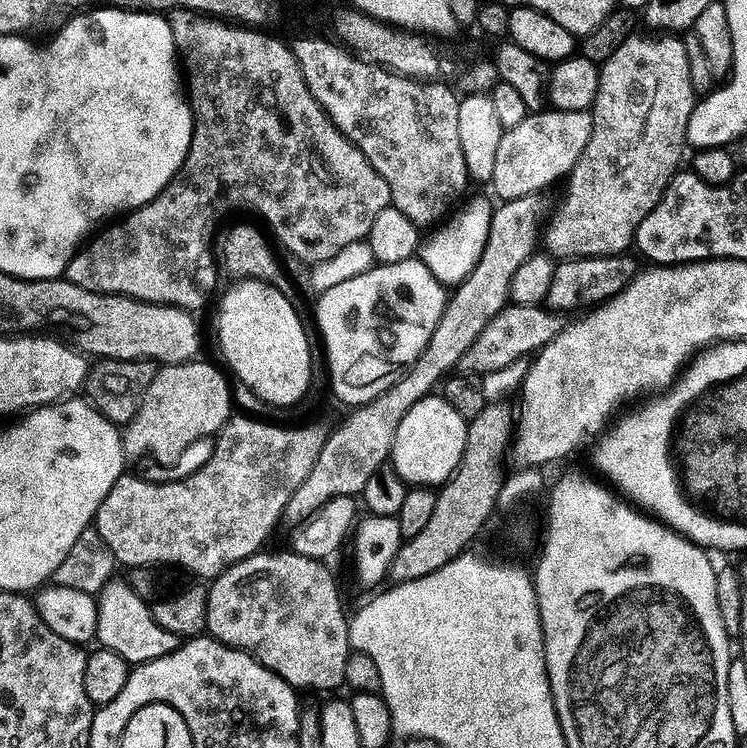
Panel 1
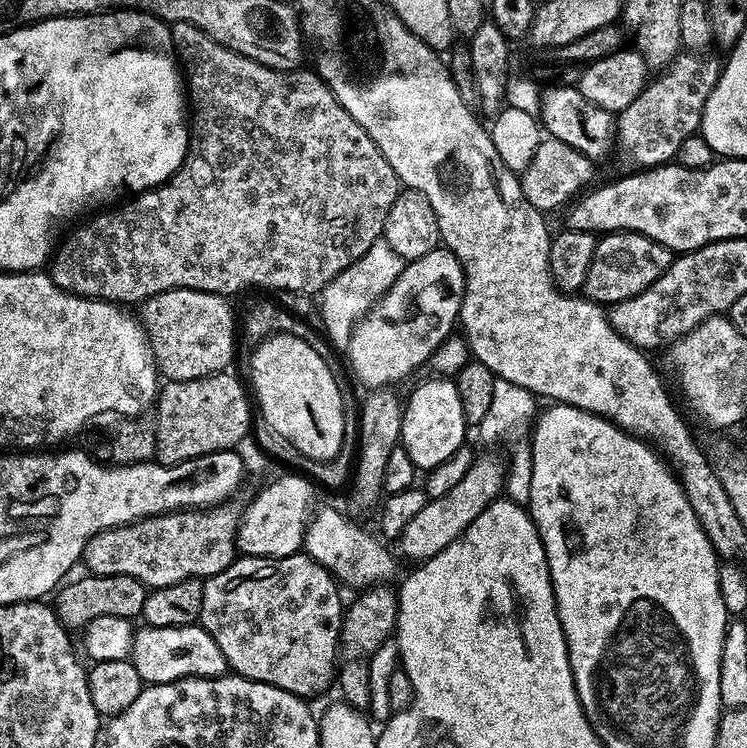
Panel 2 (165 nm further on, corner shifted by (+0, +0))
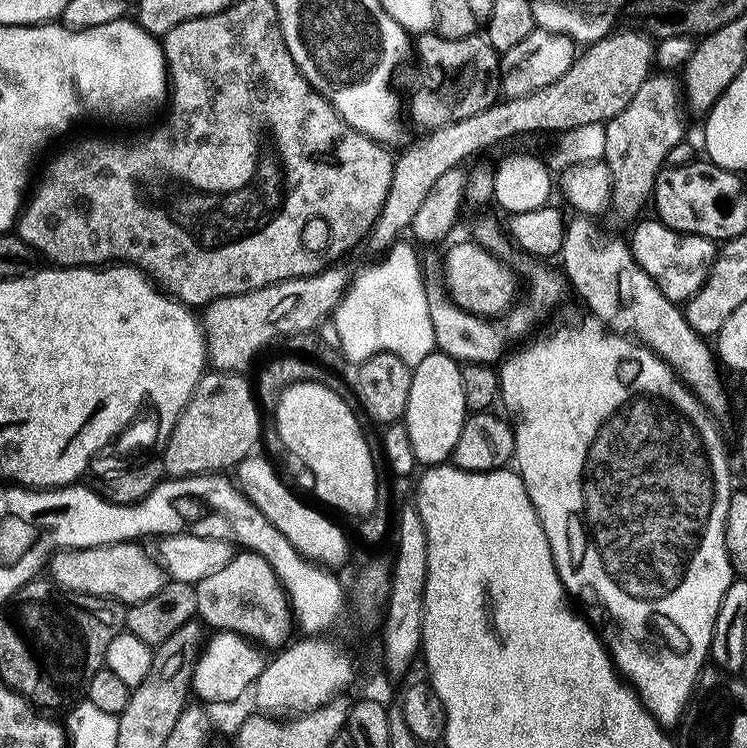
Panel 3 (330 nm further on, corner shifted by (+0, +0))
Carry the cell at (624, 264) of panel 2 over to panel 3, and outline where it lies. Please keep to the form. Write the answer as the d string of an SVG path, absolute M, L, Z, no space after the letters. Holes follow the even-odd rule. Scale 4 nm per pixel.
M659 219L644 220L630 235L632 254L638 266L650 276L670 298L670 302L681 306L687 305L706 286L706 282L712 273L712 267L716 265L718 255L717 241L707 240L701 236L691 236L676 232L660 223Z

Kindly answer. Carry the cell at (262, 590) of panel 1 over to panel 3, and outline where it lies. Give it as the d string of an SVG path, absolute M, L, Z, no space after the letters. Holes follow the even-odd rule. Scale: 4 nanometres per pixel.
M254 551L236 554L224 570L196 585L196 593L199 619L209 629L233 632L264 650L283 649L293 639L294 621L288 595L270 562Z

